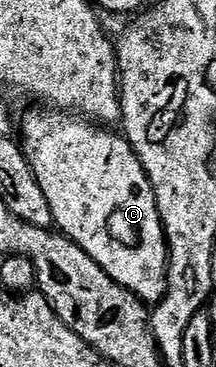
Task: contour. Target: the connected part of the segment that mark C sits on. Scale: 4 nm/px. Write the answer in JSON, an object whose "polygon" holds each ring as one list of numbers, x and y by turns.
{"polygon":[[50,108,30,110,22,118,22,155,28,160,48,208,52,208,54,226,65,234,116,284,128,288,142,302,157,304,166,294,166,264,168,251,166,233,160,220,156,196,136,152,121,133,113,134,113,129,103,128,93,121,70,112,55,112]]}

